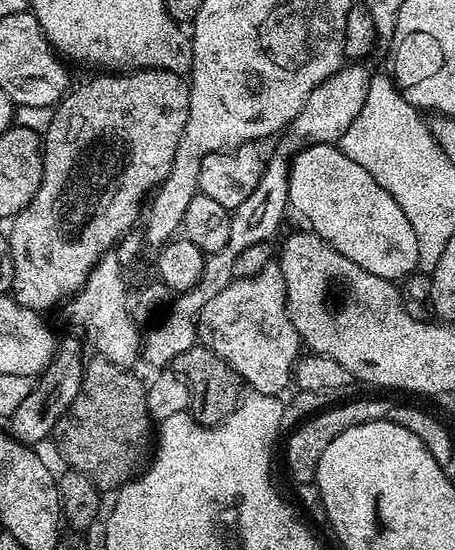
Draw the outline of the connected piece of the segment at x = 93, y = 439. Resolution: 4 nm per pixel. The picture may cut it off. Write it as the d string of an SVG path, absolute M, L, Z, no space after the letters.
M91 356L85 362L79 394L61 415L52 434L59 455L67 461L65 464L88 475L100 491L121 489L139 472L152 445L146 385L130 373L133 372L129 368L112 363L106 357Z

